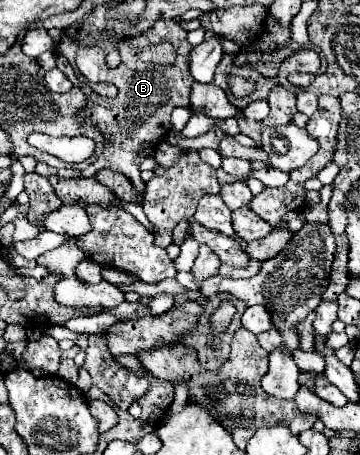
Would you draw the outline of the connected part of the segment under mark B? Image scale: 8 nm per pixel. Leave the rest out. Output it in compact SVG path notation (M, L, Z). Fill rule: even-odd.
M161 19L157 21L149 31L145 31L139 37L133 37L129 41L119 43L121 49L121 65L115 69L115 85L119 89L119 95L115 99L105 99L101 95L87 95L87 119L97 127L101 127L101 133L107 135L105 151L97 161L82 171L71 168L59 168L48 166L46 163L37 162L35 172L43 177L57 175L61 178L92 177L100 169L115 169L131 179L135 189L143 195L145 183L139 177L139 163L143 157L139 155L139 149L147 143L157 143L159 137L167 135L171 131L171 111L181 105L189 107L189 95L191 95L191 83L193 77L189 73L189 51L191 43L187 41L187 31L181 27L177 19ZM157 43L171 43L175 45L175 63L171 65L157 65L151 61L141 61L139 51L143 51L147 45ZM95 115L95 117L93 117Z

